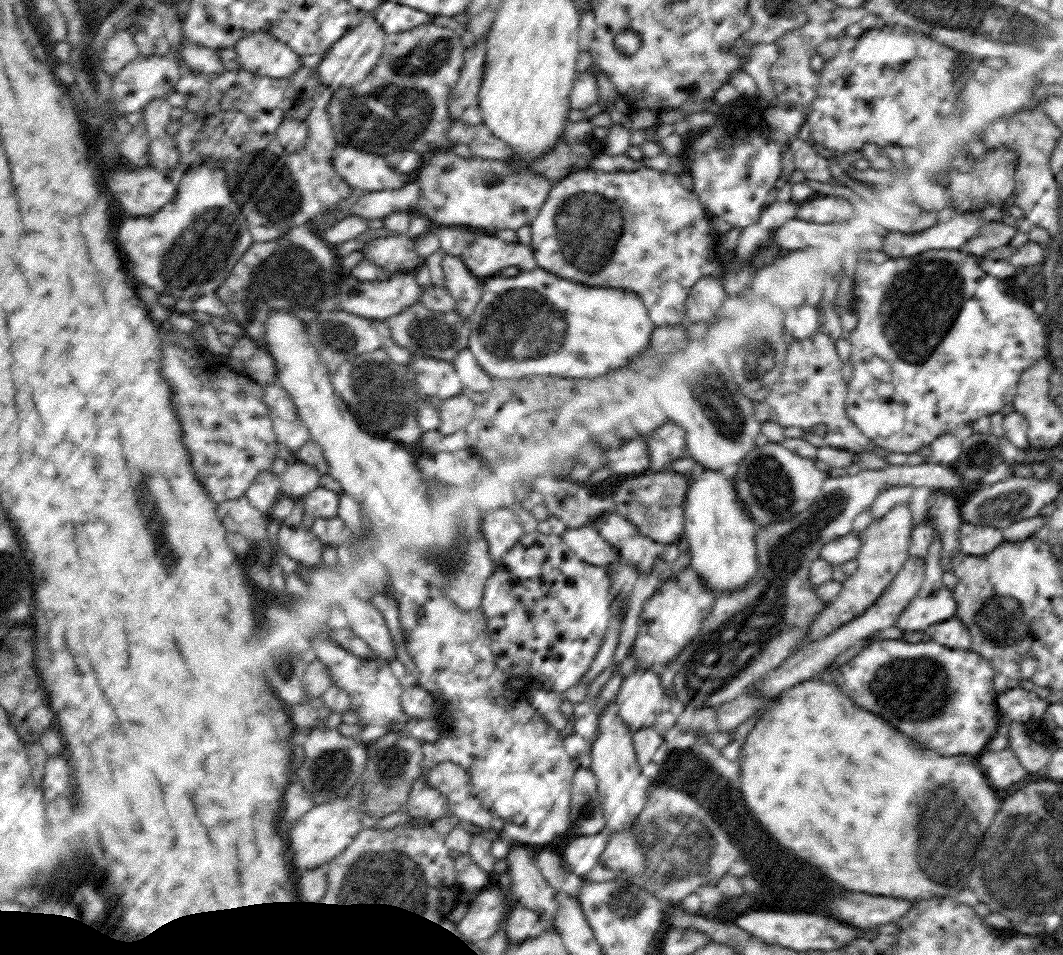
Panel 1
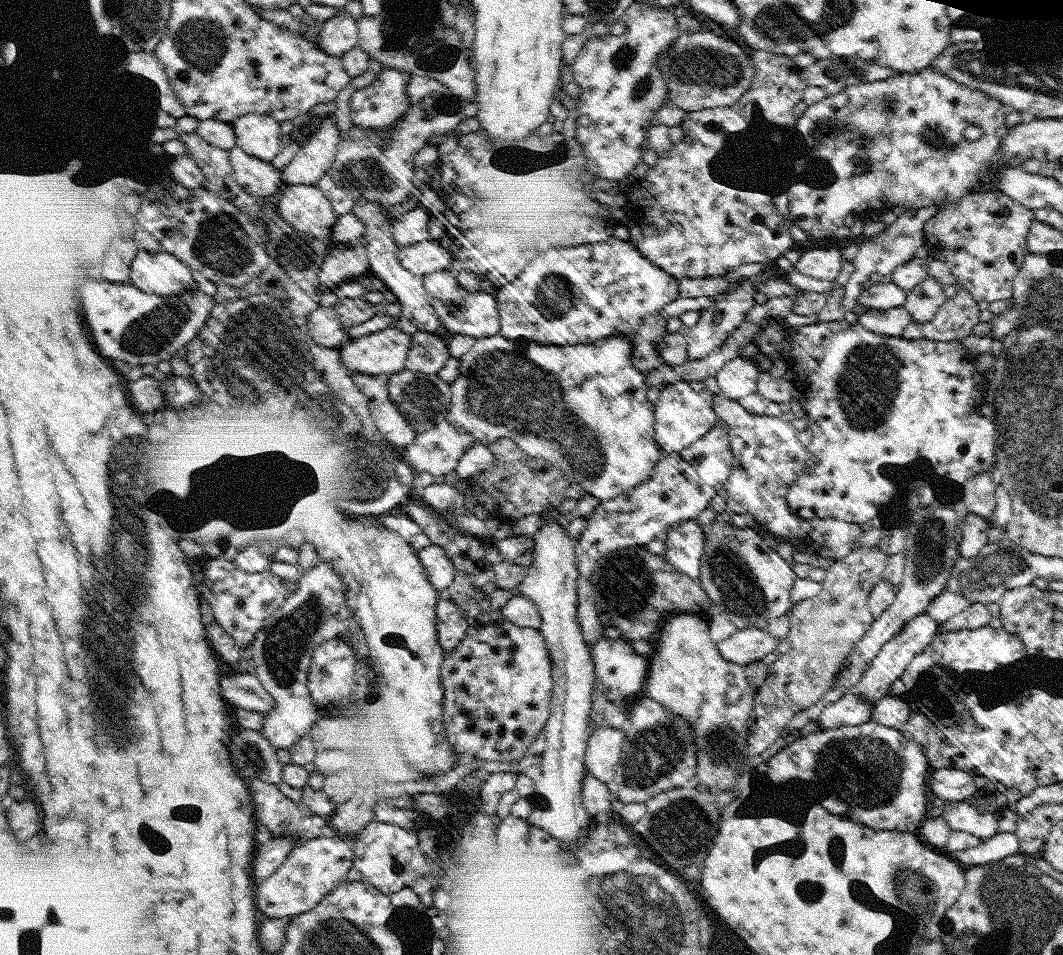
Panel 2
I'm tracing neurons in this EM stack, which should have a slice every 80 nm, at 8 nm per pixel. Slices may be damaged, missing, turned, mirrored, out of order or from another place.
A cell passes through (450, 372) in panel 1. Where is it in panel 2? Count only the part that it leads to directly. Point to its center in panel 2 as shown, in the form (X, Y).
(384, 415)

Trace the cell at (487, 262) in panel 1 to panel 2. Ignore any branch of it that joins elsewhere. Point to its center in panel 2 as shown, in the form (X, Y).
(469, 314)

